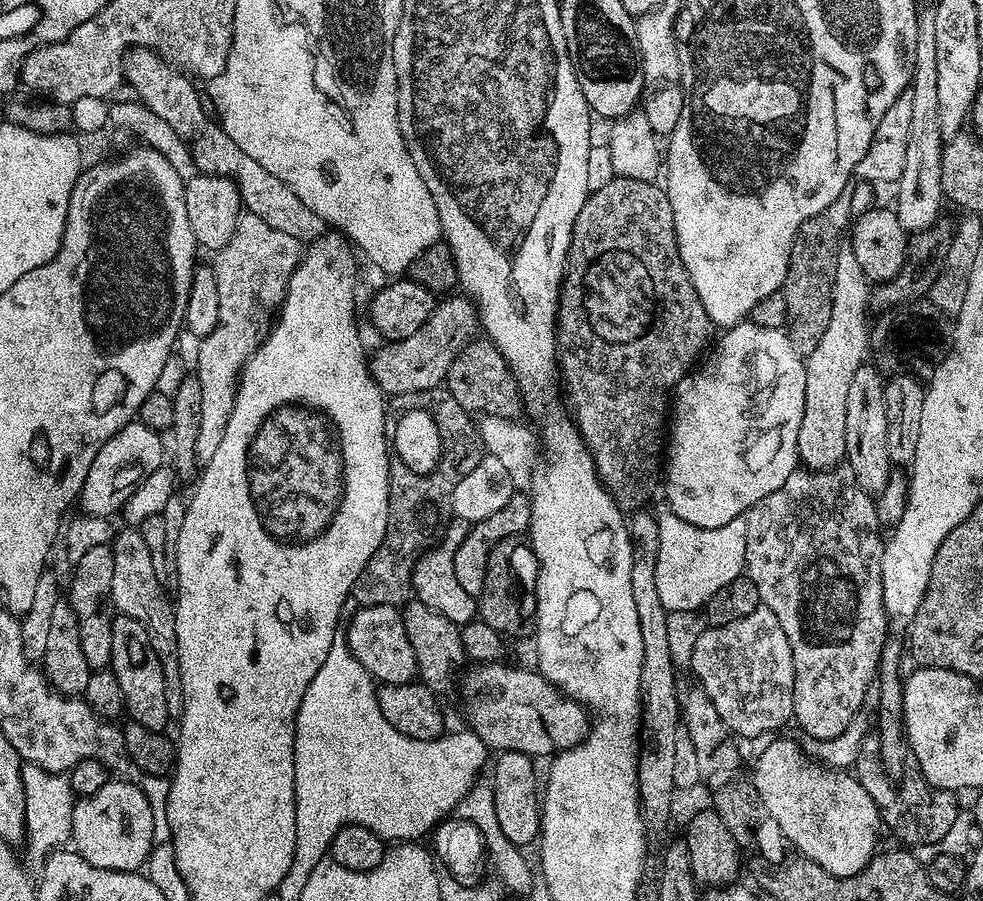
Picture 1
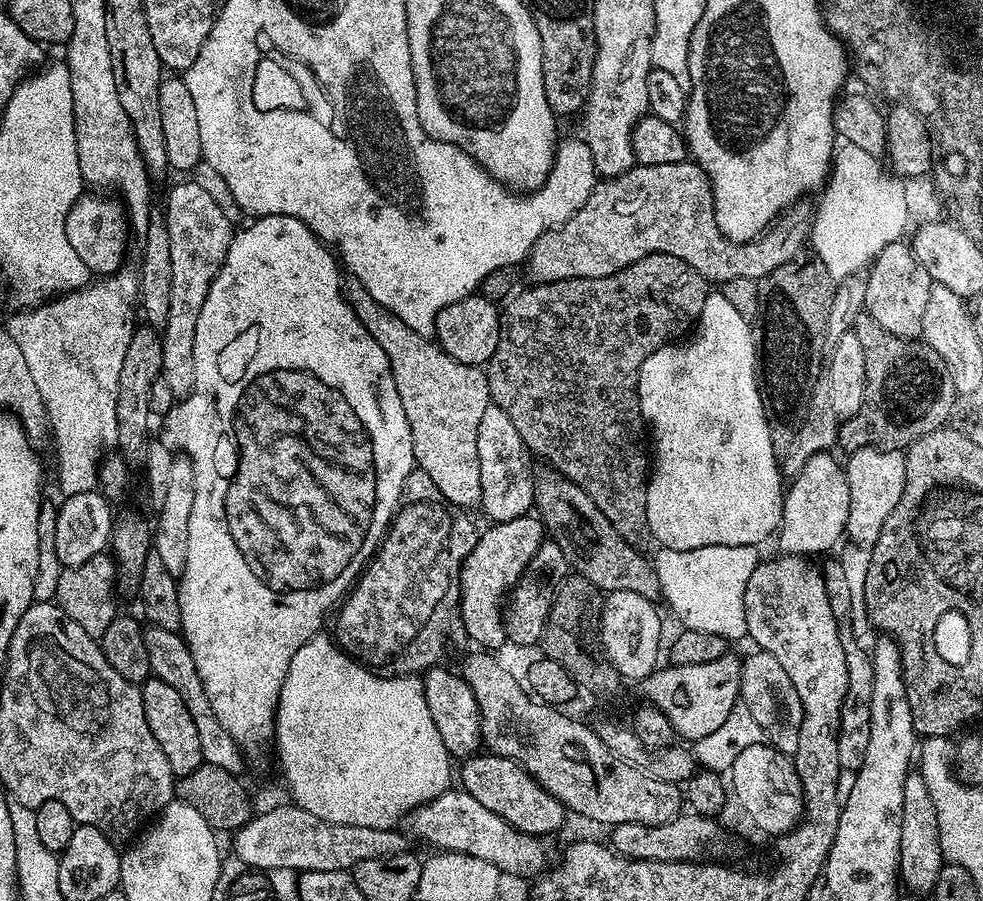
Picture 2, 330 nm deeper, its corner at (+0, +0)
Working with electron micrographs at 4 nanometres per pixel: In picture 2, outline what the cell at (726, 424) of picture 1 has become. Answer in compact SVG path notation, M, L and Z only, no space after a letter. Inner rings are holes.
M719 290L709 291L706 302L702 306L702 314L698 321L698 327L695 329L696 337L693 338L689 344L684 344L679 348L679 343L669 342L664 347L658 349L654 354L650 354L650 358L646 358L646 362L642 362L642 370L640 371L640 377L638 378L638 394L640 395L640 412L644 416L647 427L650 429L650 436L656 439L656 452L654 448L654 467L650 472L650 479L648 482L648 493L646 494L646 518L648 519L648 525L652 531L655 543L657 545L673 548L674 550L694 550L695 548L705 548L706 546L718 546L719 544L725 544L726 546L738 546L739 544L754 544L759 545L760 540L764 540L768 535L777 531L778 525L781 523L781 512L784 508L785 498L785 485L780 485L782 481L782 473L779 463L776 461L774 452L774 446L772 445L772 435L770 434L770 426L768 425L768 418L764 411L764 398L762 395L762 384L758 379L758 344L754 339L754 332L750 329L749 321L742 318L742 314L738 314L738 310L734 310L734 306L730 306L730 302L726 302L726 298L721 294Z

